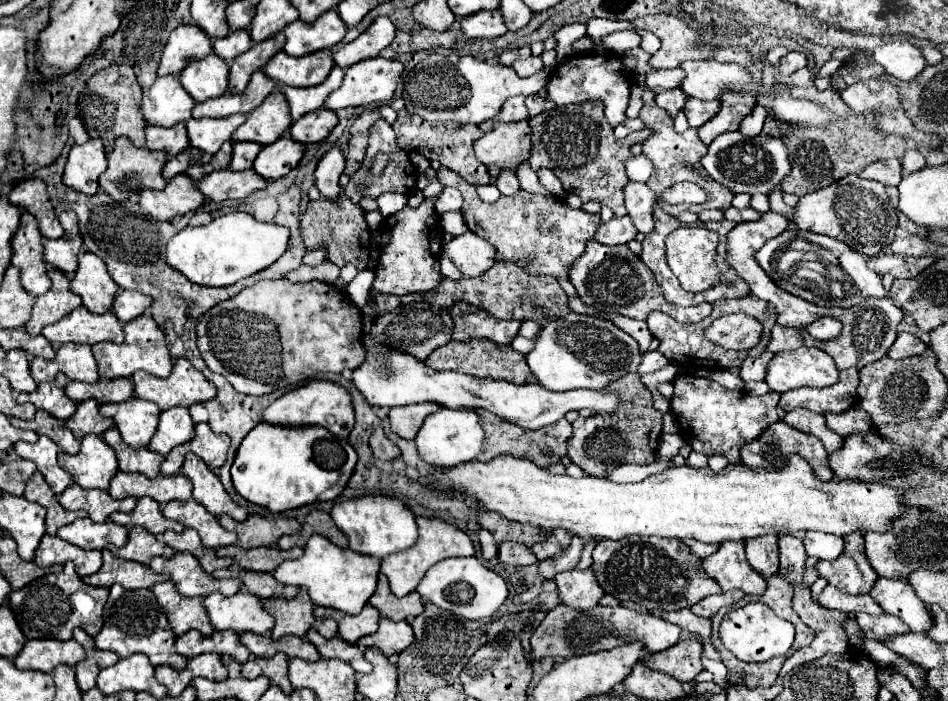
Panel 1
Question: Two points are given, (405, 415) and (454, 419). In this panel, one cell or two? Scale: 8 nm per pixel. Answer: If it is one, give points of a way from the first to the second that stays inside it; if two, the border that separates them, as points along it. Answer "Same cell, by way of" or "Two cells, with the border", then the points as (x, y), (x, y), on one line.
Two cells, with the border (414, 440), (415, 436), (419, 433), (421, 424), (431, 414), (438, 412), (440, 407)

